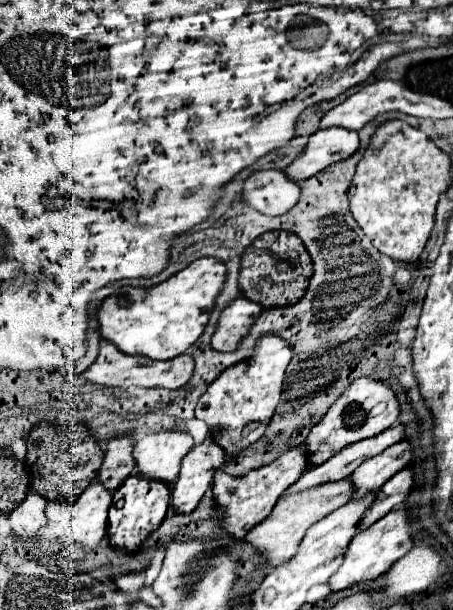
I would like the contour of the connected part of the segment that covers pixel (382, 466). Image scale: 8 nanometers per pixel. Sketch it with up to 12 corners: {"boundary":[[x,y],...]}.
{"boundary":[[407,436],[353,472],[355,496],[381,488],[411,462]]}

